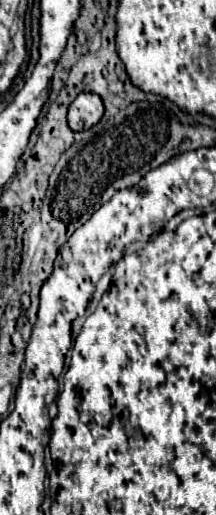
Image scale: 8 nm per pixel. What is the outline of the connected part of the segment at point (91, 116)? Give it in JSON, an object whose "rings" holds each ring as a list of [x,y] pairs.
{"rings":[[[82,92],[68,108],[68,126],[72,130],[92,128],[104,114],[104,104],[98,94]]]}

